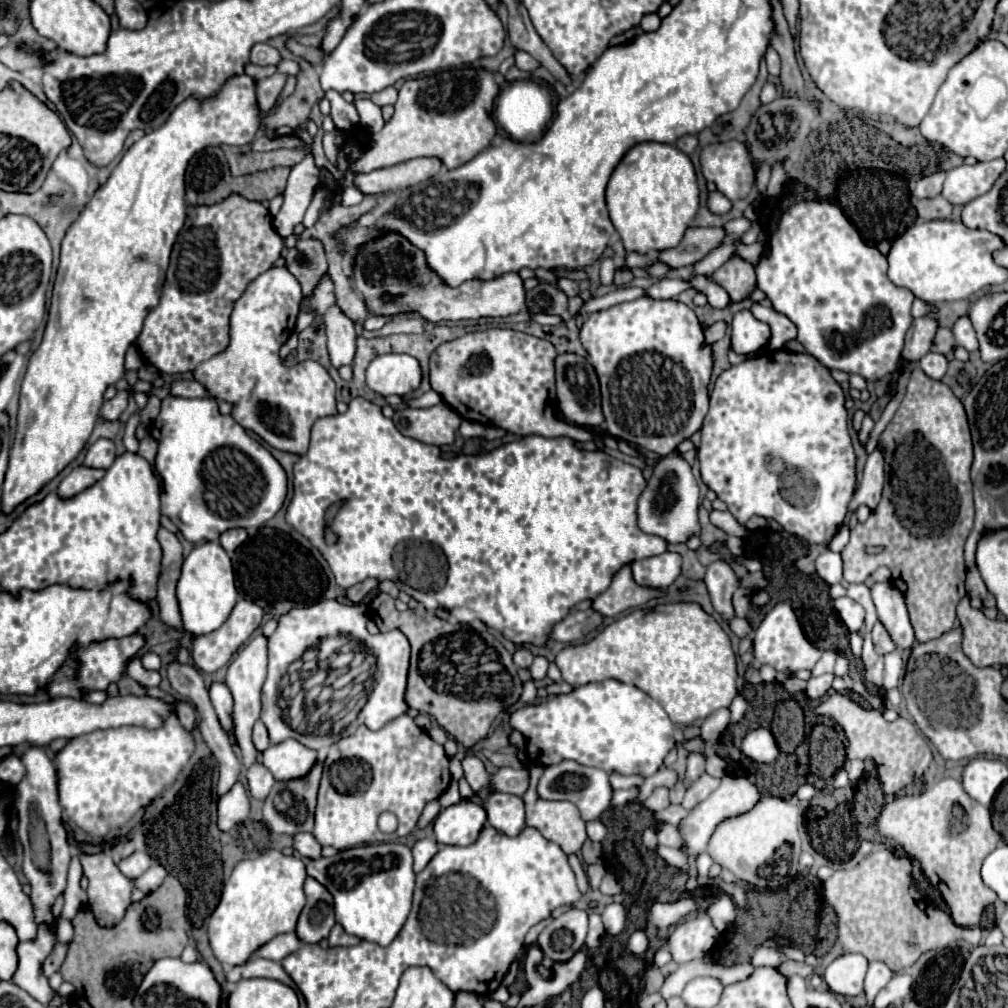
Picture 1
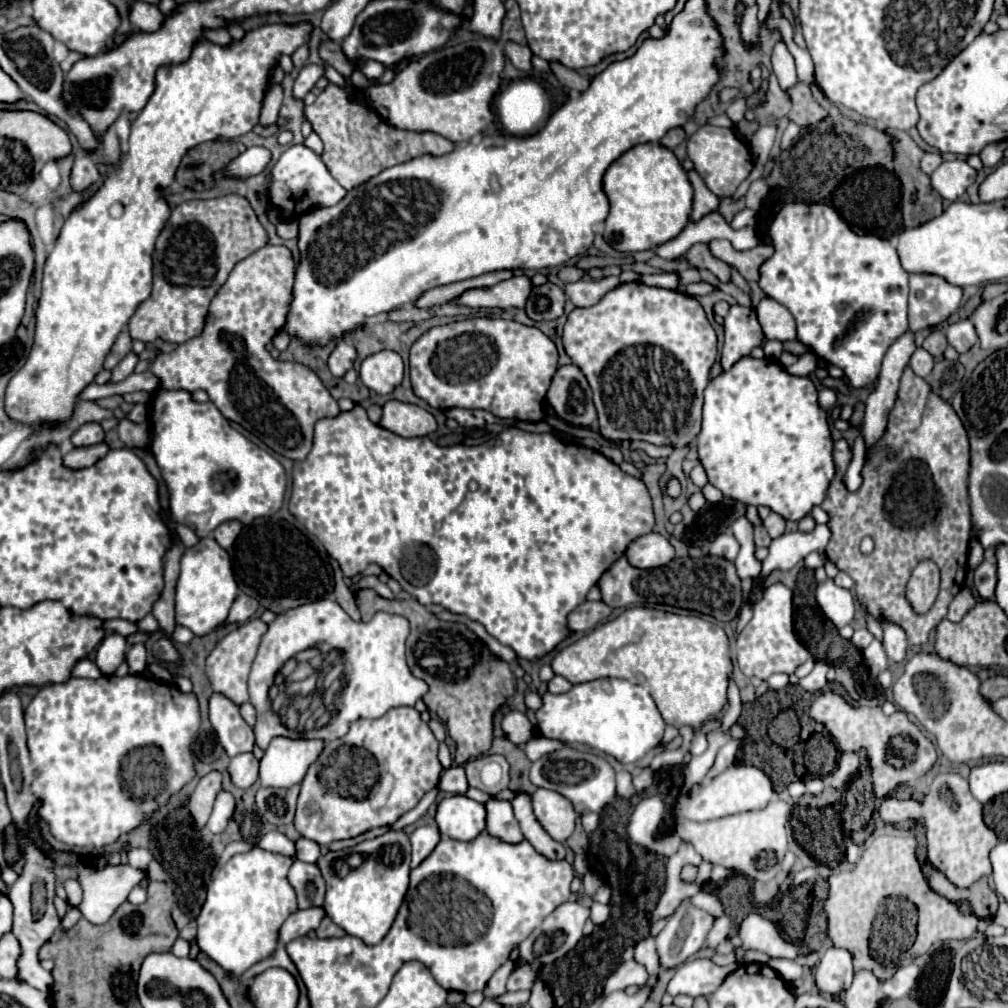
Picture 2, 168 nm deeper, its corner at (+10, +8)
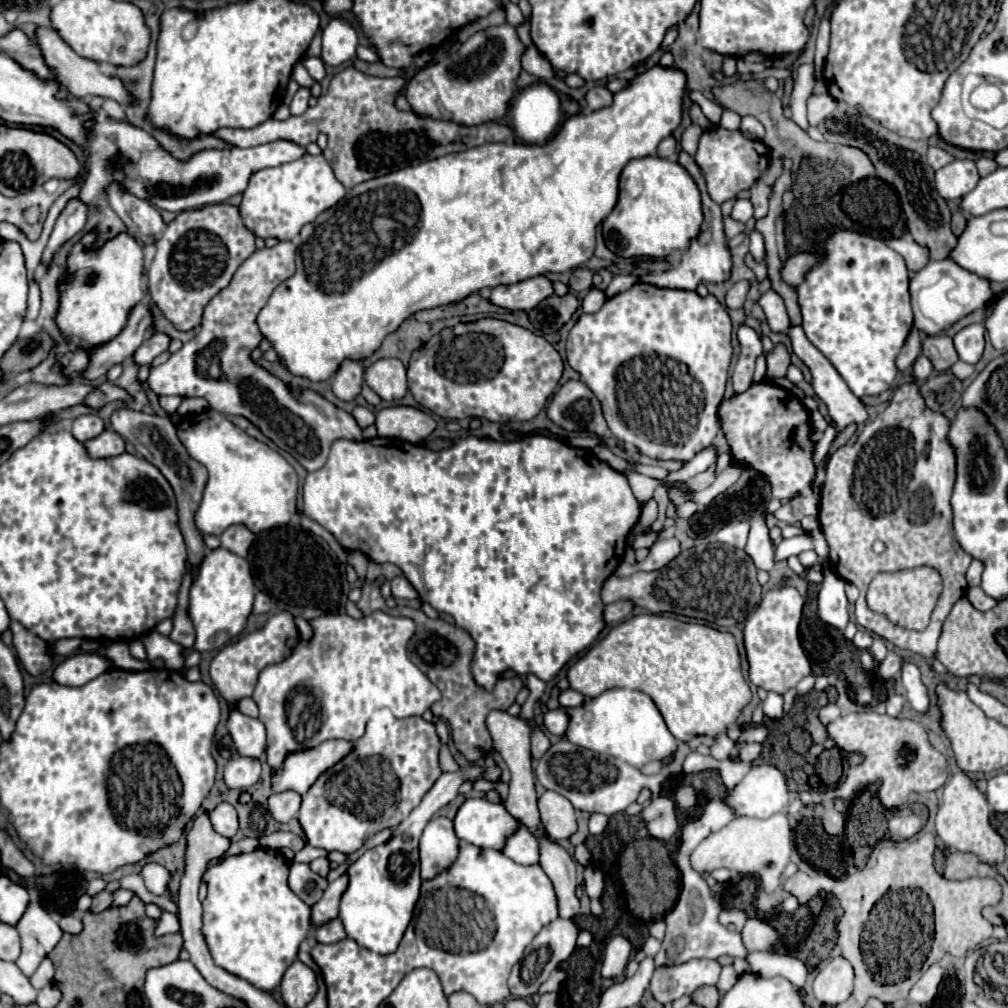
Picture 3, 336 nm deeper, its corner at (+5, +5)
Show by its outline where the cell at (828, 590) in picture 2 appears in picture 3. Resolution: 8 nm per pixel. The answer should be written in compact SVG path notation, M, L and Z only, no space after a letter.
M825 573L821 583L819 599L817 599L817 613L827 623L843 631L849 623L849 603L845 597L845 579L837 573Z

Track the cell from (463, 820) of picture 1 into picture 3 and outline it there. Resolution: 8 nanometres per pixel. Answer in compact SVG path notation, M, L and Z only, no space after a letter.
M467 799L459 807L453 825L459 841L503 849L505 839L519 827L519 821L515 821L503 805L489 803L487 799Z

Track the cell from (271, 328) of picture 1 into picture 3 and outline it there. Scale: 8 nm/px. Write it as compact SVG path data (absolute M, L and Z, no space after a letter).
M281 241L275 247L255 251L239 265L231 283L221 289L205 307L203 323L197 335L173 353L163 365L151 369L149 387L157 395L205 397L209 407L223 415L241 415L251 421L279 449L293 455L307 471L317 471L325 465L329 447L335 439L363 439L361 427L353 415L335 407L331 401L311 389L293 393L291 387L277 375L259 367L251 351L261 343L257 313L265 307L269 295L285 279L295 273L297 245Z

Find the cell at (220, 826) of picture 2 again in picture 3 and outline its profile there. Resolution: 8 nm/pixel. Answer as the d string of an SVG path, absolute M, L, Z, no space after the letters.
M219 803L211 811L211 825L223 837L233 837L237 833L237 811L231 803Z

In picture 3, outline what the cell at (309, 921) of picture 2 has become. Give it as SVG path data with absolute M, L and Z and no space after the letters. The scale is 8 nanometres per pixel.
M341 875L337 881L329 883L329 887L325 889L323 897L311 907L311 925L323 925L325 921L331 921L339 915L339 897L347 887L347 877Z

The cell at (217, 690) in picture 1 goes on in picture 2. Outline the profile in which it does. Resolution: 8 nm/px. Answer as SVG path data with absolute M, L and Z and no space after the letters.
M212 694L210 698L210 722L230 758L252 752L254 730L242 720L238 706L222 694Z

